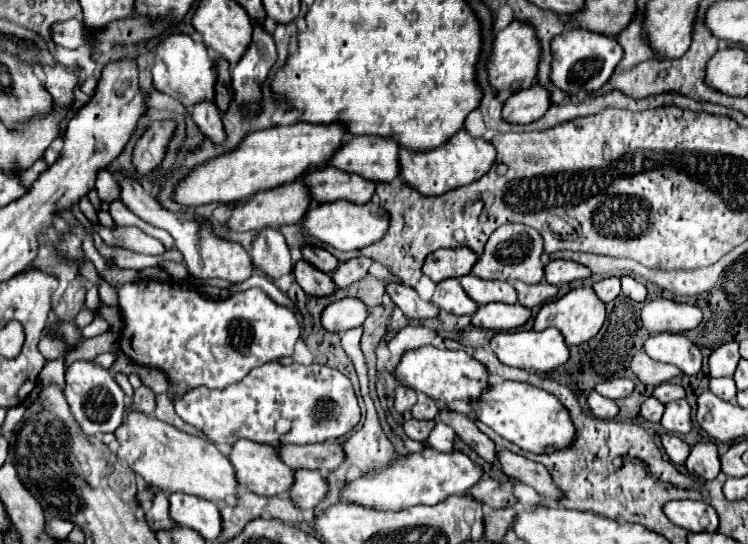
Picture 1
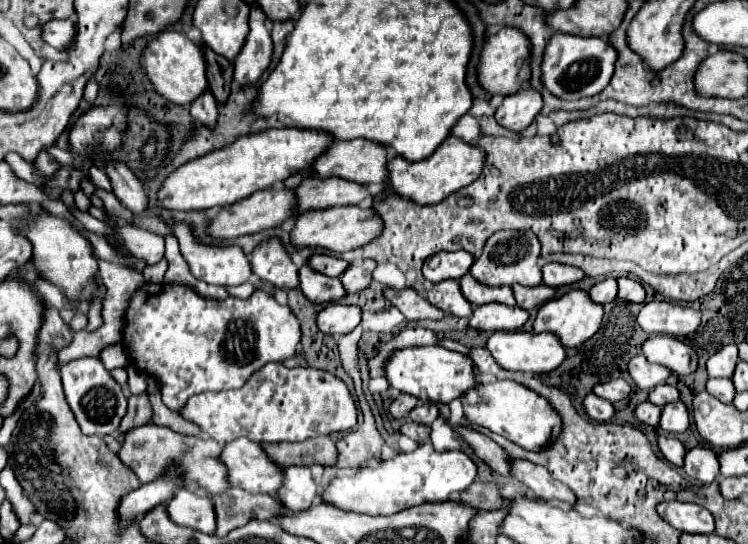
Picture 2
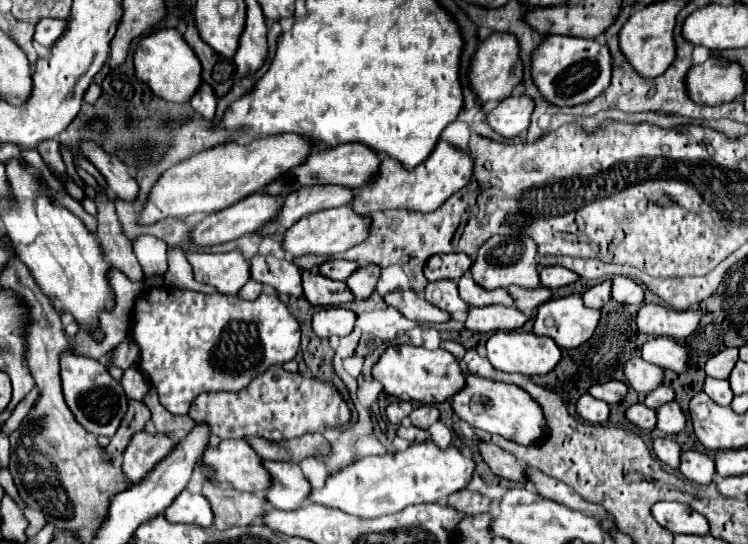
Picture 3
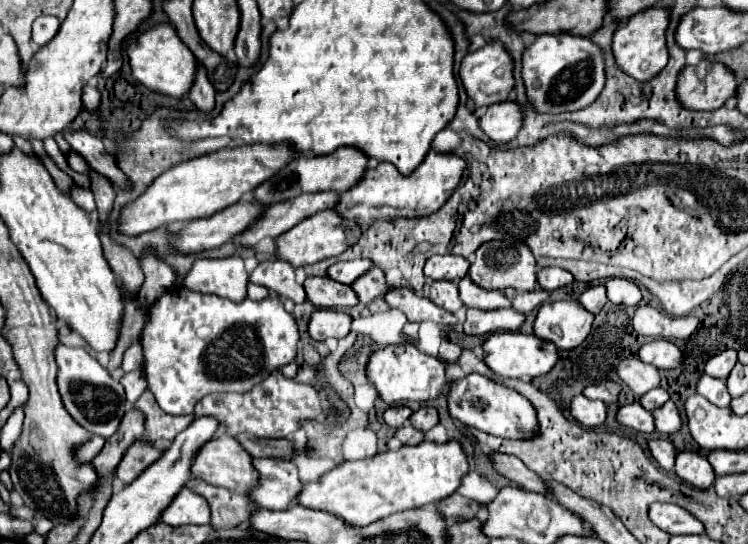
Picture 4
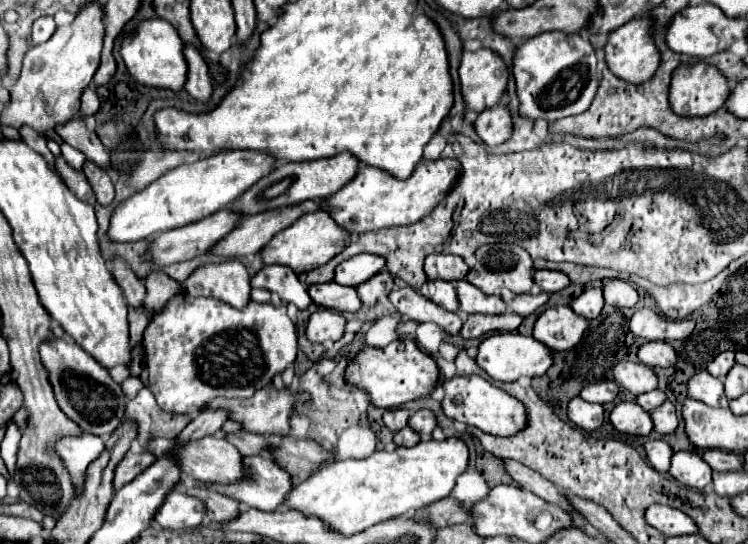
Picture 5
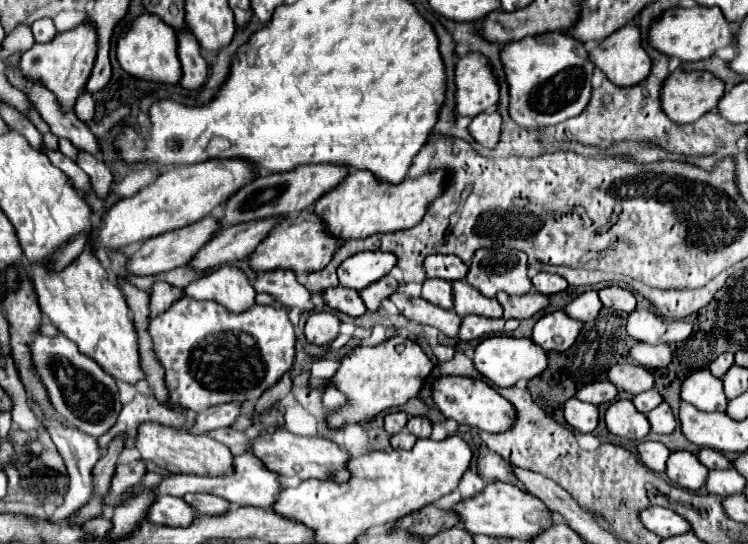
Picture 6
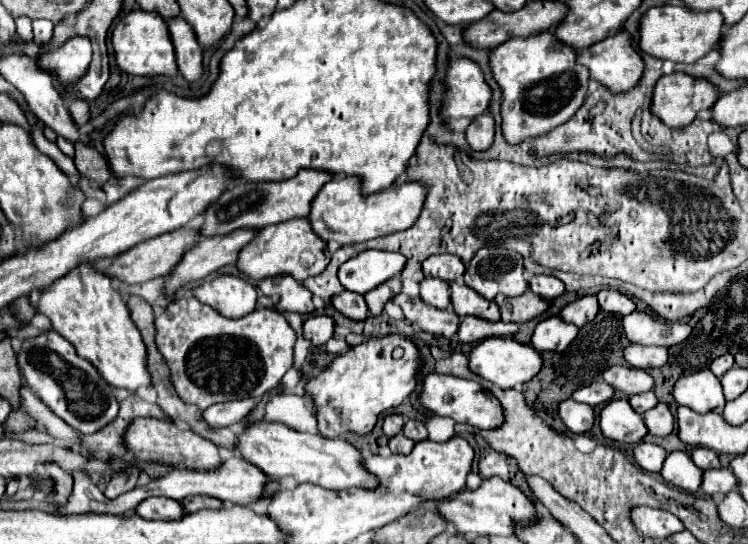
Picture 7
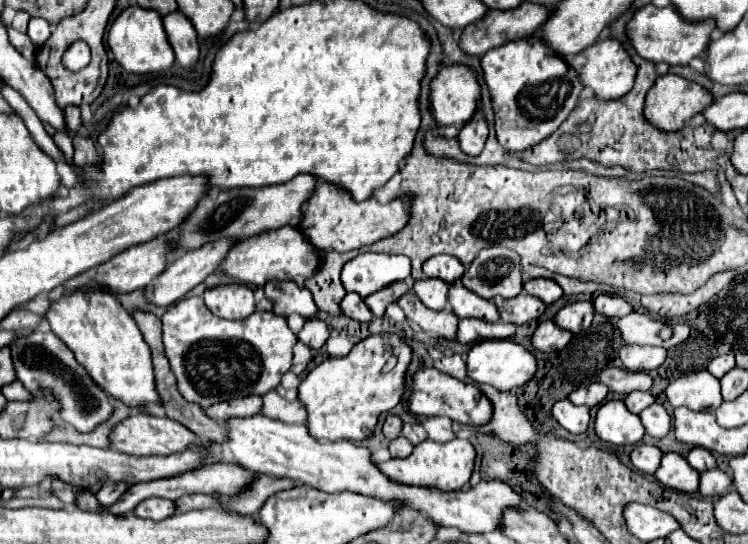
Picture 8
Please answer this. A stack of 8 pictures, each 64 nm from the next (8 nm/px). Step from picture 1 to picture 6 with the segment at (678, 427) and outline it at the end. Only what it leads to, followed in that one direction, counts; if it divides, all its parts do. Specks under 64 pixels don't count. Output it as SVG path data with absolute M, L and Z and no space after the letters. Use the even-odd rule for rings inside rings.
M662 402L656 410L652 410L648 414L648 420L650 420L652 432L656 434L672 434L676 428L676 418L672 414L672 408L666 402Z

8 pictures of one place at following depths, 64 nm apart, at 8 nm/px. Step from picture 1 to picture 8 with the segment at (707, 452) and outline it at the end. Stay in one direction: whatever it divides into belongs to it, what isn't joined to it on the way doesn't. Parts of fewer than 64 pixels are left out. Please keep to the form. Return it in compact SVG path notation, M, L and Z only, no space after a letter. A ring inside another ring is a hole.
M668 452L662 458L662 464L656 472L656 478L678 492L698 492L698 470L688 466L686 458L676 452Z

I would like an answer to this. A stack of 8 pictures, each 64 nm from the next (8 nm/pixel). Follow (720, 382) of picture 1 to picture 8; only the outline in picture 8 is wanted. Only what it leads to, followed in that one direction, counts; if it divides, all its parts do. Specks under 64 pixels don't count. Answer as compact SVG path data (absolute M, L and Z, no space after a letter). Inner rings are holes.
M708 370L690 372L672 380L666 388L666 396L674 408L686 406L696 412L716 410L716 406L722 404L720 380L714 378Z

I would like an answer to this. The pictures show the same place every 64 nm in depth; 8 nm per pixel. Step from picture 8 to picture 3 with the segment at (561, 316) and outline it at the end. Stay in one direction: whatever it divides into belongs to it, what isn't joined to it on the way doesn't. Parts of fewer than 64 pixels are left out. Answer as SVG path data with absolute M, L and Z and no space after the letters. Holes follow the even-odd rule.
M604 280L596 286L592 286L588 292L582 294L584 304L590 308L602 308L610 298L612 298L612 280Z

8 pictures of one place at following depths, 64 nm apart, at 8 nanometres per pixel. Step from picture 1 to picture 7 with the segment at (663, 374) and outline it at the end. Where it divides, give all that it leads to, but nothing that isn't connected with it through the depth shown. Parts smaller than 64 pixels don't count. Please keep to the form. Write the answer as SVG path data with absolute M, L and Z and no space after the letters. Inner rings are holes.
M612 366L604 372L604 380L618 392L632 396L640 392L648 392L654 388L654 378L642 370L632 366Z

